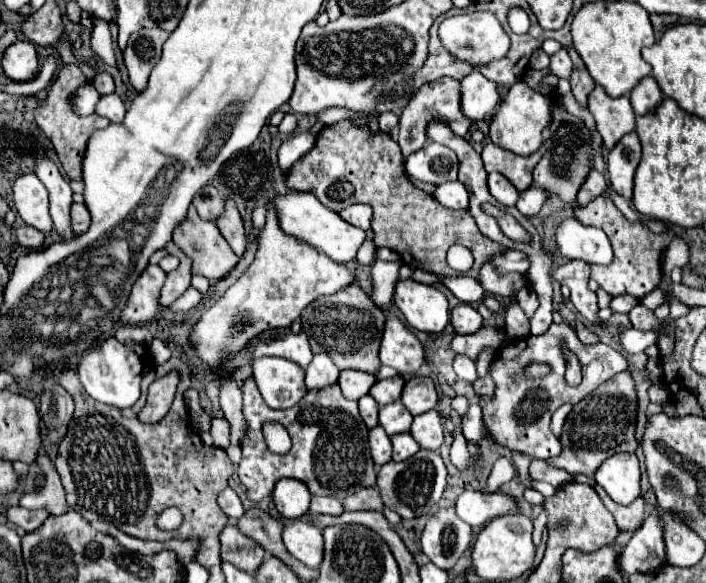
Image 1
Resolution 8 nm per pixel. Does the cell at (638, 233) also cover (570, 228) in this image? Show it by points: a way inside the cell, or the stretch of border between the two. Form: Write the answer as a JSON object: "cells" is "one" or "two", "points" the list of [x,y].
{"cells":"two","points":[[573,217],[576,217],[582,224],[601,228],[610,239],[613,250],[612,263],[608,265],[590,265]]}

